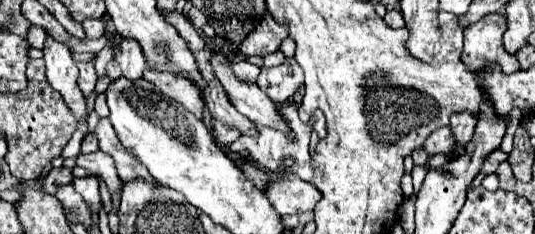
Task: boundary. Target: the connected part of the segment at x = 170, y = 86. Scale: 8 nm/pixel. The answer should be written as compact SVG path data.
M150 68L144 70L142 78L152 82L162 94L170 96L172 100L176 100L186 110L190 110L196 118L202 120L202 108L204 108L202 98L200 98L198 88L190 80L178 78L178 76L168 74L168 72L156 72L156 70L150 70Z

